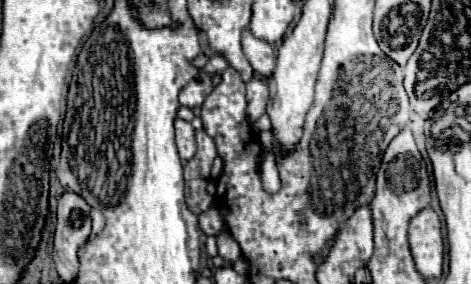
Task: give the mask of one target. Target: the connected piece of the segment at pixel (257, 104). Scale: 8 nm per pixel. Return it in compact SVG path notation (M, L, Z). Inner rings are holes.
M255 76L249 84L247 84L247 118L253 124L261 114L265 114L265 106L267 106L267 82L259 76Z

